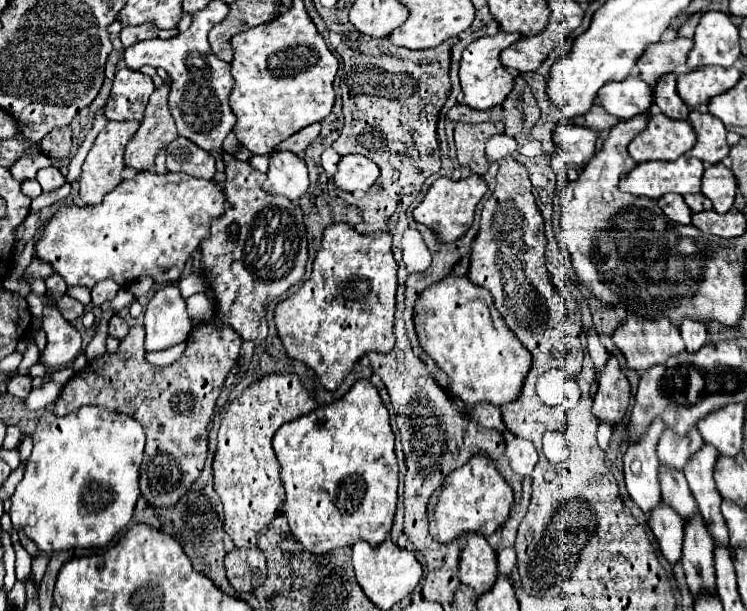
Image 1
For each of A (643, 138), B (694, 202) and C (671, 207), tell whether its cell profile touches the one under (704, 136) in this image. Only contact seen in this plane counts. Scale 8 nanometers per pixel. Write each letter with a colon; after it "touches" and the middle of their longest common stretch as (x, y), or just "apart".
A: touches (695, 134)
B: apart
C: apart

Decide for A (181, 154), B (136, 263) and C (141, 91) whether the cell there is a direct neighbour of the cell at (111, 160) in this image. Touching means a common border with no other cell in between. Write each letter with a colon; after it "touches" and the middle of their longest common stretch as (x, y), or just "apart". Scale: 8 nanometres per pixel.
A: apart
B: touches (105, 194)
C: touches (123, 120)

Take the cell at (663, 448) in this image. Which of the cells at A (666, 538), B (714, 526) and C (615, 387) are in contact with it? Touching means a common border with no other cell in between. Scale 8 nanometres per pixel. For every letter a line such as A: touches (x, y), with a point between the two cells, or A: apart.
A: apart
B: touches (690, 456)
C: apart

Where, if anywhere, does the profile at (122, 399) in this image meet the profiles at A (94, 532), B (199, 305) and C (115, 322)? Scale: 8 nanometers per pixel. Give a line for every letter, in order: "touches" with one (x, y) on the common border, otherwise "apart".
A: touches (124, 414)
B: touches (203, 322)
C: touches (126, 335)

